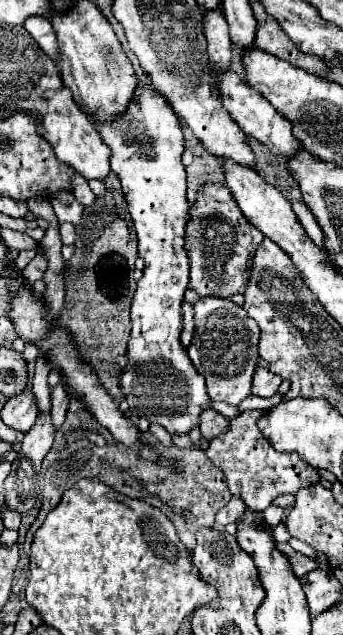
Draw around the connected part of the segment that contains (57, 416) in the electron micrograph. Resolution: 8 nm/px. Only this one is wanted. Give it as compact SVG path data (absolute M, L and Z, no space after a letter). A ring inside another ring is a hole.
M60 382L58 388L52 390L52 424L56 428L60 428L66 420L66 412L68 412L68 404L70 404L70 398L68 398L68 392L64 388L64 384Z

